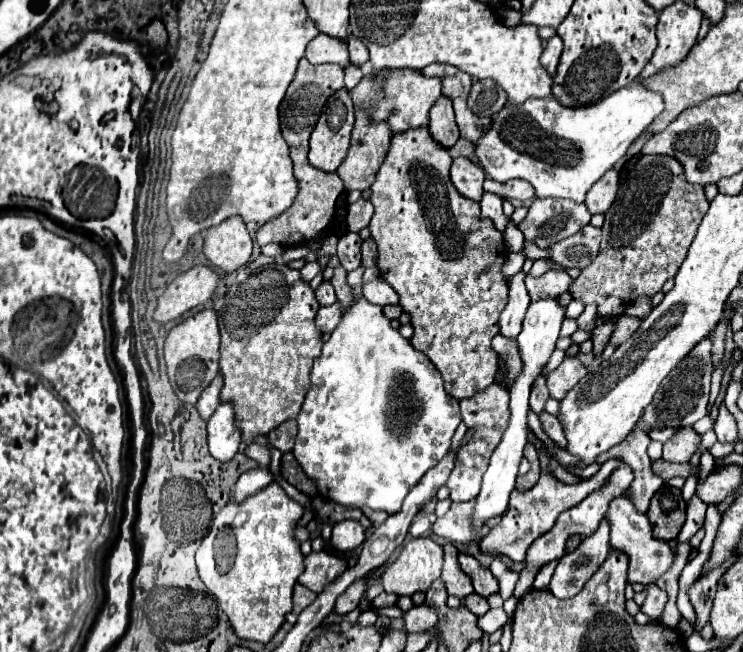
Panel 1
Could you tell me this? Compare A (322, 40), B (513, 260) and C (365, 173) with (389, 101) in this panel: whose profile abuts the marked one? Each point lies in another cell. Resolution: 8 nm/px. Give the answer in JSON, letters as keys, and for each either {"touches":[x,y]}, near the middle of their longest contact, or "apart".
{"A":"apart","B":"apart","C":{"touches":[375,123]}}

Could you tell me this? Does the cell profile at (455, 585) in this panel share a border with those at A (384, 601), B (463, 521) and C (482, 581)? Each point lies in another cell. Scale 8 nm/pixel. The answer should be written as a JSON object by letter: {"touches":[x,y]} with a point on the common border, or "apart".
{"A":"apart","B":{"touches":[450,542]},"C":{"touches":[465,572]}}

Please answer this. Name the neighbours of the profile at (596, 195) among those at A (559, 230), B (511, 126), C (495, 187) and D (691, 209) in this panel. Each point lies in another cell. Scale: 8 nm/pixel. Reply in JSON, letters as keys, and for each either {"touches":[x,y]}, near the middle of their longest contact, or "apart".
{"A":{"touches":[588,209]},"B":{"touches":[595,182]},"C":"apart","D":{"touches":[616,194]}}

